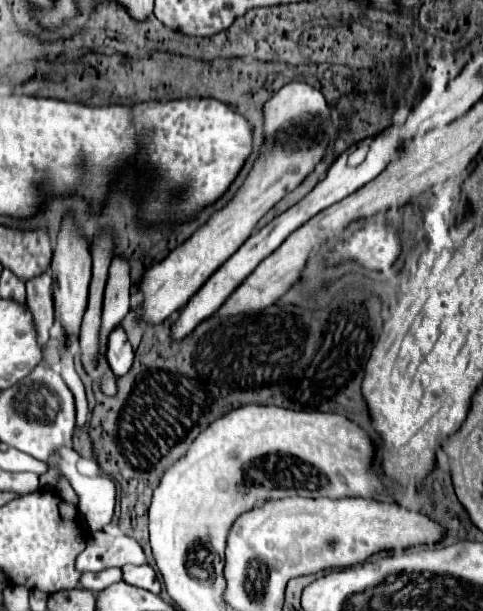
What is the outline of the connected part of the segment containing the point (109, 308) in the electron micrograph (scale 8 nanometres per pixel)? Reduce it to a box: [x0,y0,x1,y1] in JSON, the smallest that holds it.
[99,256,129,364]

